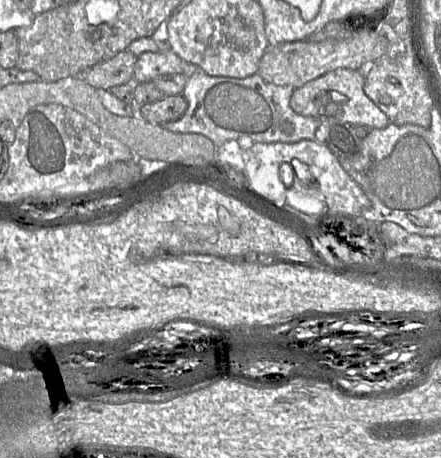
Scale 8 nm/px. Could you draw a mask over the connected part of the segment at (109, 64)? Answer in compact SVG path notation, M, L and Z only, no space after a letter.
M124 50L106 61L89 67L80 76L73 77L81 77L96 89L109 90L117 85L133 83L136 61L136 55Z

